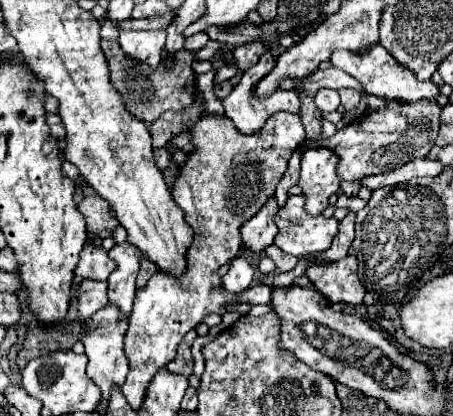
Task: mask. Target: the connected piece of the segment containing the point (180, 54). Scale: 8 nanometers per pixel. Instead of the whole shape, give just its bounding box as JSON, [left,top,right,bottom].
[103,41,197,127]

